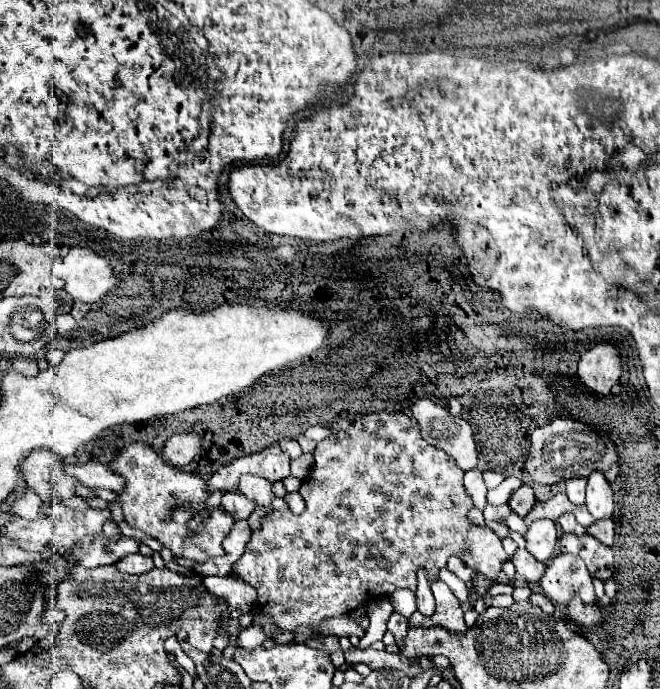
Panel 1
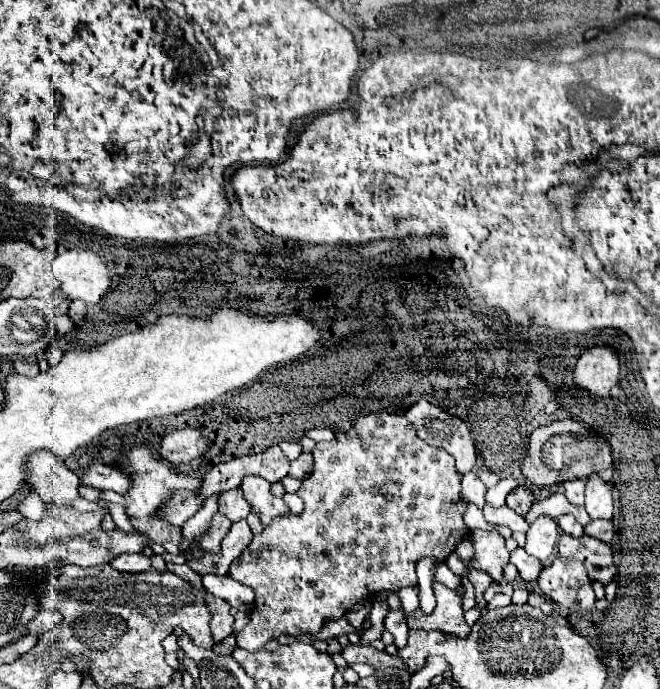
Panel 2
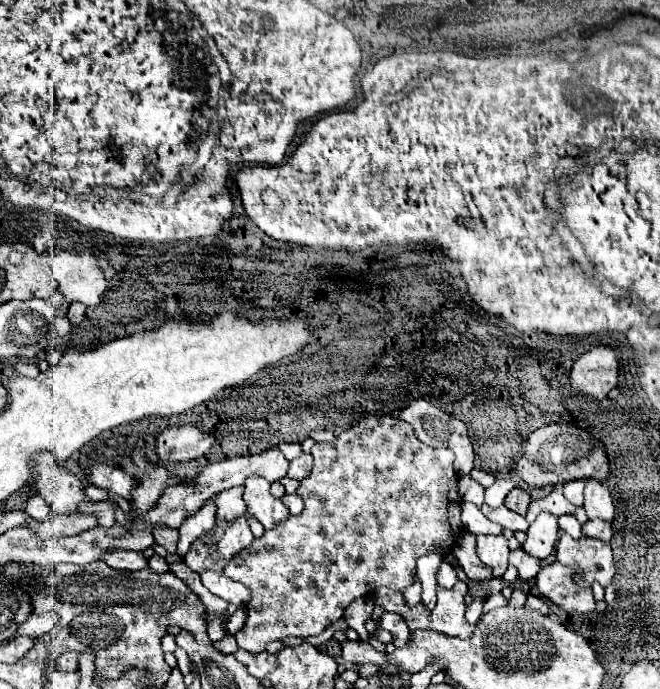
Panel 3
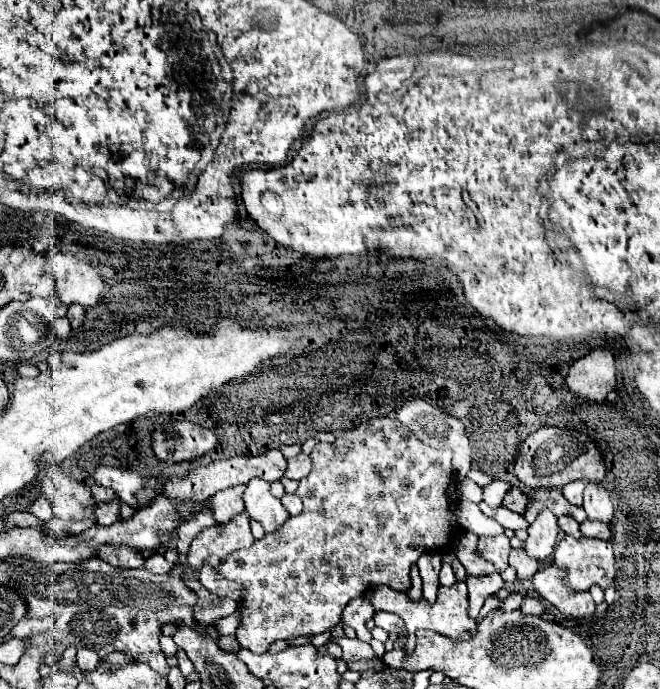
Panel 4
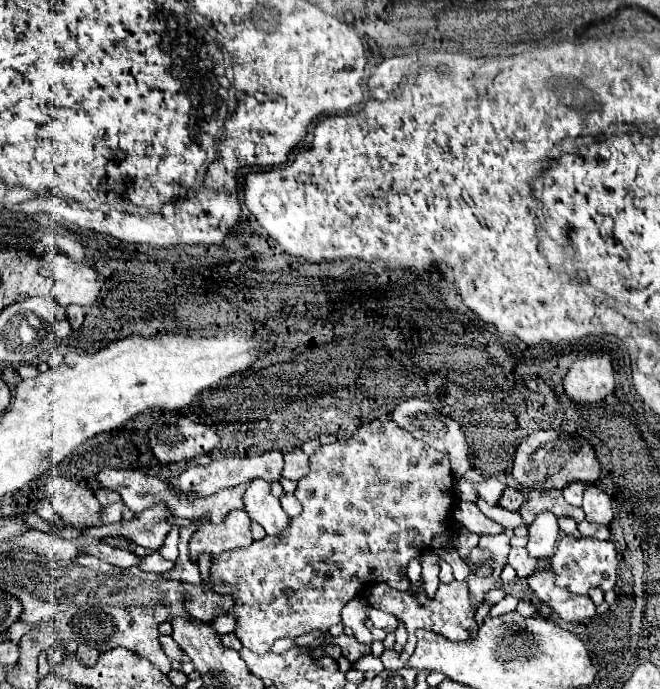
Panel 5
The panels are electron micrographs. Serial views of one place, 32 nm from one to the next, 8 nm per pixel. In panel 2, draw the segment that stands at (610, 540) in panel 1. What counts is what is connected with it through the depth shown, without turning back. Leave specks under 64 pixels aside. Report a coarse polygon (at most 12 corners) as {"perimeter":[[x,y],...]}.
{"perimeter":[[592,520],[584,534],[610,544],[614,524],[610,520]]}

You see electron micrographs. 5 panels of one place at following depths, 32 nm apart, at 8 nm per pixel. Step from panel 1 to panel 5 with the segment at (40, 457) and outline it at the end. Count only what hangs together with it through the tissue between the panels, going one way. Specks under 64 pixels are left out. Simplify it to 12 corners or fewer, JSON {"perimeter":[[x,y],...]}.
{"perimeter":[[46,476],[48,500],[70,524],[104,526],[102,506],[88,488]]}

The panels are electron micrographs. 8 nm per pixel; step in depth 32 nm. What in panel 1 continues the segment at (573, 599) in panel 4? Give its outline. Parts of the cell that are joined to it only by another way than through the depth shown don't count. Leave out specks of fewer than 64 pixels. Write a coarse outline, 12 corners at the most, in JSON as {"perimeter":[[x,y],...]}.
{"perimeter":[[554,556],[538,584],[552,602],[596,600],[576,556]]}

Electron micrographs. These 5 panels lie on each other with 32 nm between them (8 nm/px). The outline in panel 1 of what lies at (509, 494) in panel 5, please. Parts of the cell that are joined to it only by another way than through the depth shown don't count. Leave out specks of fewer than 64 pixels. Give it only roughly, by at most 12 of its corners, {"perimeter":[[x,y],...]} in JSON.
{"perimeter":[[530,486],[520,488],[508,498],[522,518],[532,510],[536,498]]}

